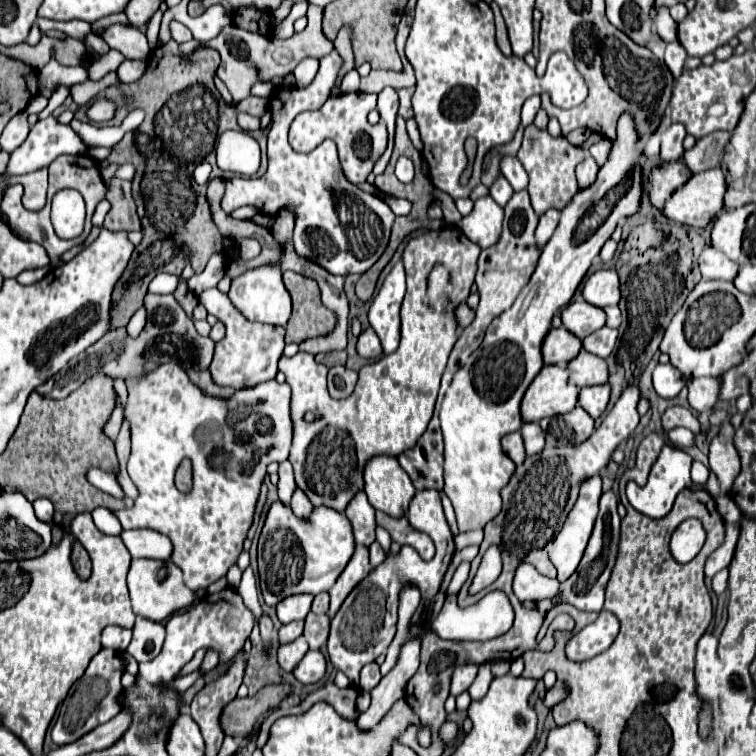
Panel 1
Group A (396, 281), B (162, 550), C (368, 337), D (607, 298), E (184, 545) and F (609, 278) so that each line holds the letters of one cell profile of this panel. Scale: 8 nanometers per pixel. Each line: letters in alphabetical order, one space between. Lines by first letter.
A
B
C
D F
E

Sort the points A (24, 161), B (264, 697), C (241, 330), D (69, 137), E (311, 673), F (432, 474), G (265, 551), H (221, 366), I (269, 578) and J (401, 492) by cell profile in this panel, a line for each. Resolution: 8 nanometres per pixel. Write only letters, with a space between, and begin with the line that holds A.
A D
B
C H
E
F
G I
J

